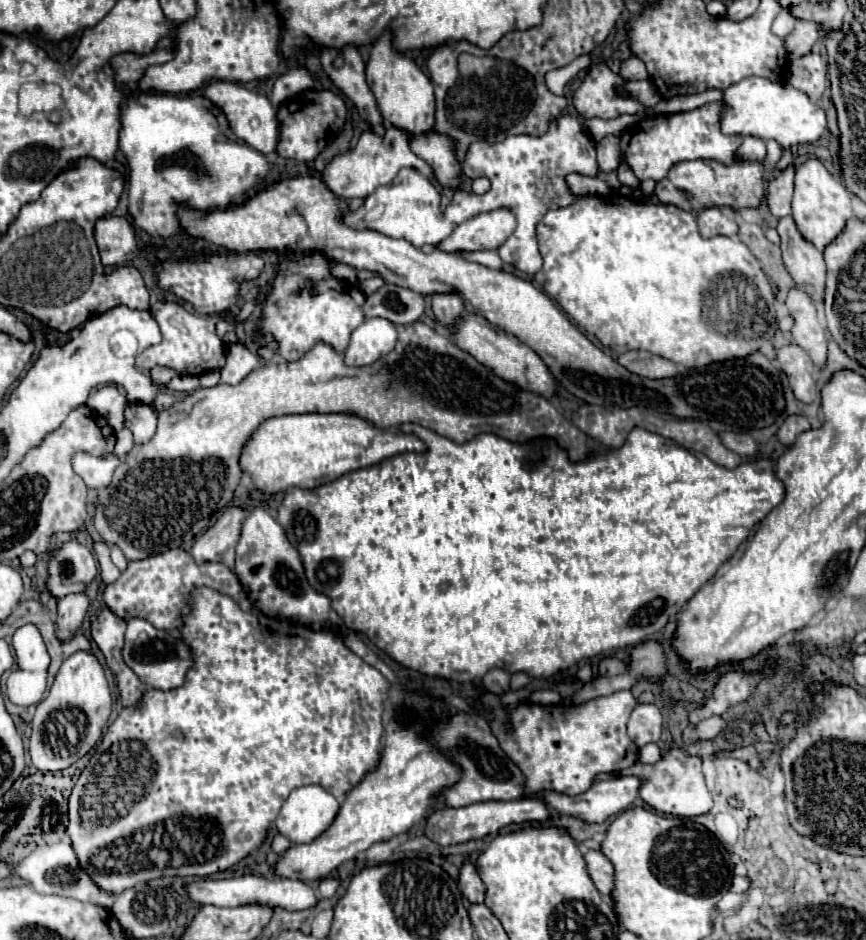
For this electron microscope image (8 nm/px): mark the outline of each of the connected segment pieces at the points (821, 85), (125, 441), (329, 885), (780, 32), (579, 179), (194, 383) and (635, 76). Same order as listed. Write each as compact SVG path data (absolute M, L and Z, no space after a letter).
M804 54L796 58L790 64L788 70L788 82L804 92L810 100L820 100L828 86L828 72L826 72L826 62L822 60L820 54Z
M122 428L120 432L116 432L116 448L114 448L114 454L116 456L124 456L124 454L128 454L128 450L134 446L134 440L132 440L132 432L130 432L130 428Z
M324 878L319 883L318 893L321 898L331 898L338 890L338 886L340 886L340 882L336 878Z
M782 10L782 12L776 16L776 20L774 20L772 32L774 32L778 38L786 38L788 34L792 34L794 24L796 24L796 18L792 18L792 16L788 14L788 10Z
M570 174L568 186L578 196L596 196L596 194L612 192L612 188L606 182L602 182L600 178L588 178L588 176L580 176L580 174Z
M182 376L182 378L174 378L170 384L168 384L170 390L176 390L176 392L192 392L196 388L200 388L200 382L198 378L192 378L192 376Z
M632 56L632 58L628 58L628 60L622 64L620 76L622 76L624 80L646 80L646 78L648 78L648 70L646 70L646 64L644 64L640 58Z

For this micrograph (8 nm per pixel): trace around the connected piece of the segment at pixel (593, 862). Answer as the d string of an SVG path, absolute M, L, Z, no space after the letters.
M588 850L584 854L584 862L586 862L586 870L594 882L594 886L598 888L598 892L602 896L610 896L614 884L612 884L612 876L614 876L614 866L612 862L596 850Z

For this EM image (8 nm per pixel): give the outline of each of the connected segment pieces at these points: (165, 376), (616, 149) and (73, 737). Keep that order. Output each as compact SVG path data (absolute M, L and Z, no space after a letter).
M155 366L150 371L152 380L160 386L166 386L176 374L178 374L178 372L172 370L172 368L168 368L168 366Z
M606 136L596 144L598 166L602 172L612 172L620 164L620 138Z
M88 652L72 654L68 660L64 660L48 696L36 706L30 736L32 764L42 772L54 772L72 766L100 740L110 710L110 688L100 662Z

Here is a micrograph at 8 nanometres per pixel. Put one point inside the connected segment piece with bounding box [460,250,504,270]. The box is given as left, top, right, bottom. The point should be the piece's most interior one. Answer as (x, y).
(489, 258)

